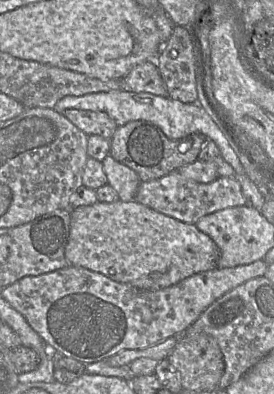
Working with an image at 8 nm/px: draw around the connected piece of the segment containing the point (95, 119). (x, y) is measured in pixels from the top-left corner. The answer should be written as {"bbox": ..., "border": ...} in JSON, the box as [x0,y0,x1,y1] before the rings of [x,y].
{"bbox":[62,109,119,140],"border":[[[66,109],[62,114],[88,136],[99,135],[110,140],[119,127],[105,112]]]}

